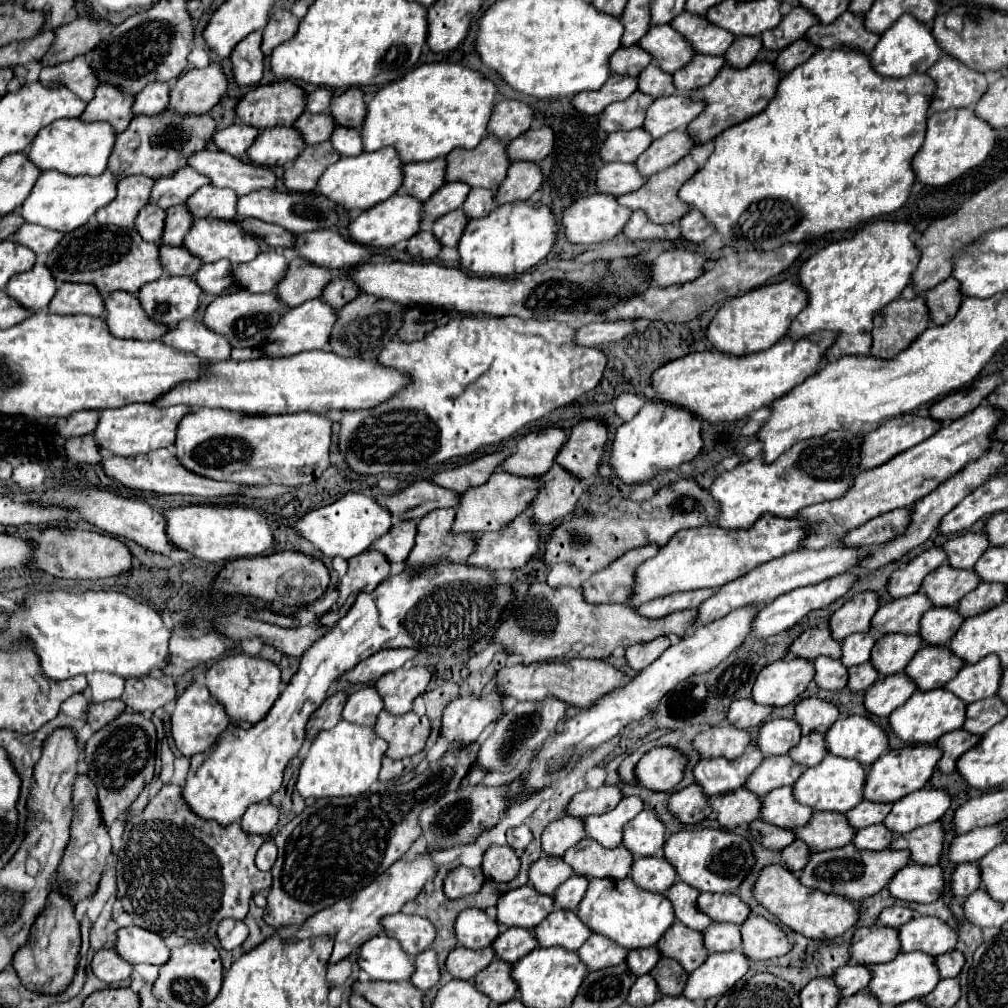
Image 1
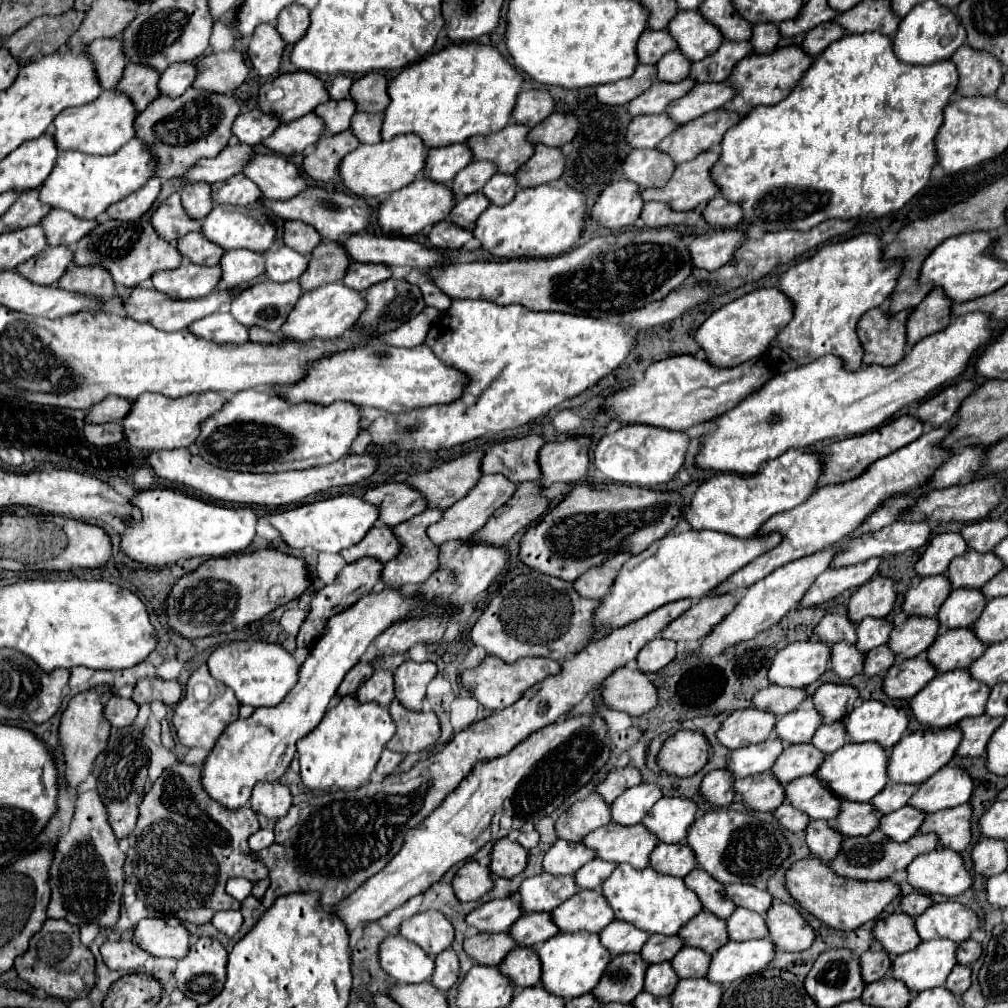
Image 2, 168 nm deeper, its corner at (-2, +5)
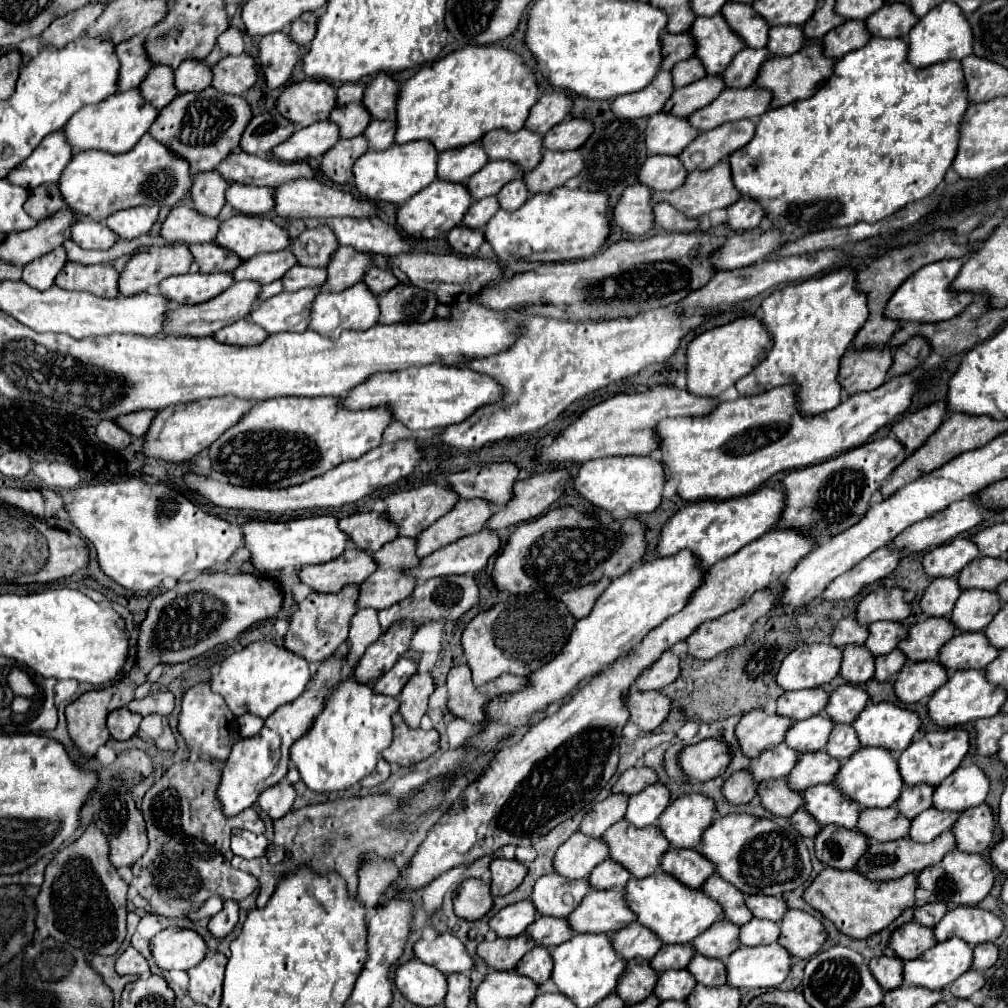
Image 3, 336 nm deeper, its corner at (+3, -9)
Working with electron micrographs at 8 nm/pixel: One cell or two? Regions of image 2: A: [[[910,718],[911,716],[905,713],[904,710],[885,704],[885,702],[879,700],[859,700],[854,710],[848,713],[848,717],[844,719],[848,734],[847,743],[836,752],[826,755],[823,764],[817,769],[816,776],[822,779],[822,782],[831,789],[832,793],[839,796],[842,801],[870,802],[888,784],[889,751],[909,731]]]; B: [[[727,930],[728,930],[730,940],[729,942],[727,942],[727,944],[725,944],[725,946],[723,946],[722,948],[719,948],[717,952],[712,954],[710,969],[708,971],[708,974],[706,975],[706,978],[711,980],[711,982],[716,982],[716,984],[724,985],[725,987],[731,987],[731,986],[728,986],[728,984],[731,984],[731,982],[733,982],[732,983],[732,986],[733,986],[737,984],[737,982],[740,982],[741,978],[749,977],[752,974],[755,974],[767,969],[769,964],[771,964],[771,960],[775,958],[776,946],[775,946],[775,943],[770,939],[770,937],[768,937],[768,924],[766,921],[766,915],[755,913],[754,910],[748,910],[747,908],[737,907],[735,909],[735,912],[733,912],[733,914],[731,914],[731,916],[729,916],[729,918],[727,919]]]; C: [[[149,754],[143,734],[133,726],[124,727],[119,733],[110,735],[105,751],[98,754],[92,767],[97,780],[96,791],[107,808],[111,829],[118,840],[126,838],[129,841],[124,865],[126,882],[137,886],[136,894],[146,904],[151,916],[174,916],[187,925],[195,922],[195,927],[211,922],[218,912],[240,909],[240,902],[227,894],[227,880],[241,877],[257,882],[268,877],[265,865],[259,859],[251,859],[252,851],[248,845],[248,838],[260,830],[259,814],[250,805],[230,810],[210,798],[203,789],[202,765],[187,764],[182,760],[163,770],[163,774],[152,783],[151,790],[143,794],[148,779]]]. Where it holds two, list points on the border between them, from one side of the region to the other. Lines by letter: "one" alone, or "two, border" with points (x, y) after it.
A: two, border (848, 741), (877, 741), (888, 752)
B: two, border (768, 937), (744, 939), (741, 941), (730, 940)
C: two, border (144, 794), (138, 806), (137, 820), (127, 838)

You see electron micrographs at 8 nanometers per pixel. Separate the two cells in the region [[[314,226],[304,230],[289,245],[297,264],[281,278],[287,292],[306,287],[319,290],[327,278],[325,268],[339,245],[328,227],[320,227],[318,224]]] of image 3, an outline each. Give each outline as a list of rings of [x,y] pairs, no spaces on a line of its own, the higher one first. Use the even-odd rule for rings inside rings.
[[[314,225],[304,230],[289,245],[298,265],[325,269],[328,261],[338,249],[338,241],[328,227]]]
[[[297,263],[281,279],[285,291],[295,292],[306,287],[319,290],[326,278],[325,269],[302,266]]]

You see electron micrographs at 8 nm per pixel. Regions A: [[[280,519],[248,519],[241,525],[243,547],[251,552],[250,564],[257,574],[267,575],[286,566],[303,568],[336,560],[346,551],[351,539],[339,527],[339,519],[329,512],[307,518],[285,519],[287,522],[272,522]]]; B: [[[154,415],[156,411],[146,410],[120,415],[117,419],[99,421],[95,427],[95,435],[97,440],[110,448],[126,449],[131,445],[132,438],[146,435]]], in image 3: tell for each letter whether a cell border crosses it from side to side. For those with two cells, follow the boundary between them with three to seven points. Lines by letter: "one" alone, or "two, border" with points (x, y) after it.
A: one
B: two, border (114, 419), (113, 421), (132, 437)

